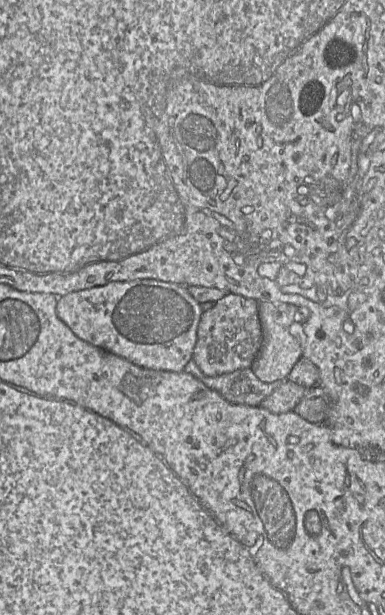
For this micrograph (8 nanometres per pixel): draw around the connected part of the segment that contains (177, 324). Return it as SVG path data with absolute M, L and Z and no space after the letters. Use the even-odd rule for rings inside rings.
M155 279L113 281L102 286L68 293L58 298L58 317L80 339L118 355L138 366L180 372L192 359L198 326L205 310L185 285Z

